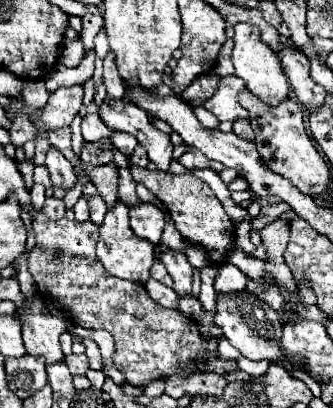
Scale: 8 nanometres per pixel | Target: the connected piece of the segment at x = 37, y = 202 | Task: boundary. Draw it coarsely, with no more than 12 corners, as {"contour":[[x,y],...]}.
{"contour":[[34,184],[30,190],[31,204],[41,210],[46,200],[45,187]]}

